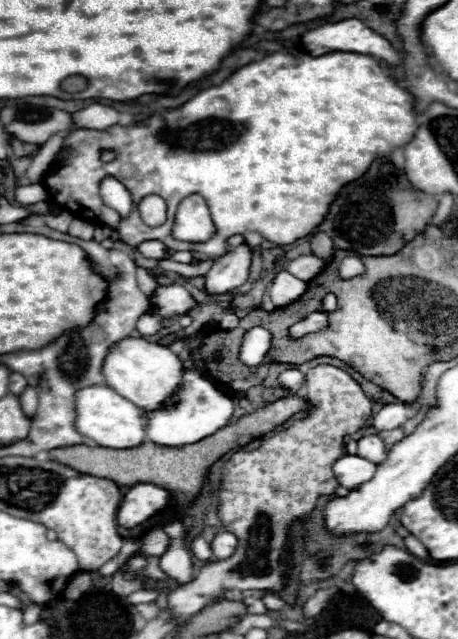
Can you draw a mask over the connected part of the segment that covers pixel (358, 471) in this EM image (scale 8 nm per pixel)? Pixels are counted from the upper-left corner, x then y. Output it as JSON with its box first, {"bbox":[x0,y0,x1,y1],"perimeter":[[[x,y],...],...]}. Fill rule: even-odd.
{"bbox":[334,454,378,490],"perimeter":[[[346,454],[334,464],[334,476],[344,488],[350,490],[350,488],[358,488],[358,484],[364,484],[366,480],[370,480],[374,476],[374,468],[378,468],[378,466],[360,456]]]}

